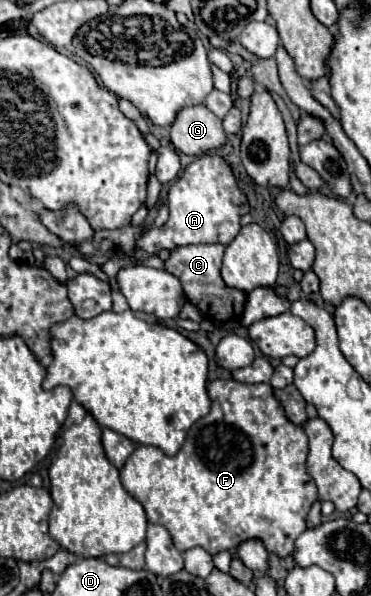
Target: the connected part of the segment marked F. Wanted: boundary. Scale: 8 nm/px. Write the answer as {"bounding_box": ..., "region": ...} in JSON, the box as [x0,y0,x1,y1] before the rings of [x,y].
{"bounding_box":[121,379,317,557],"region":[[[217,379],[209,383],[207,393],[211,411],[189,429],[177,455],[169,457],[157,447],[137,445],[121,469],[125,491],[143,505],[149,523],[159,523],[171,533],[181,553],[191,547],[203,547],[207,553],[217,555],[247,539],[261,539],[269,553],[277,557],[291,555],[295,539],[307,529],[305,517],[317,501],[317,487],[305,469],[309,453],[307,435],[285,417],[267,383],[245,385],[235,379]]]}

